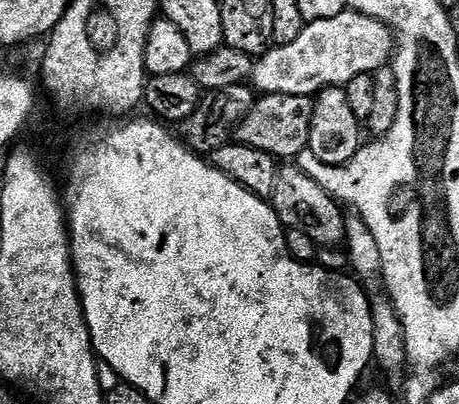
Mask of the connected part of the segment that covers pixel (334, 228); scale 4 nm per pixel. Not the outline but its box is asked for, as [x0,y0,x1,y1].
[269,163,346,247]

